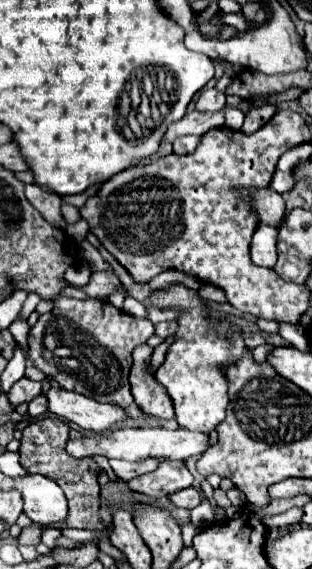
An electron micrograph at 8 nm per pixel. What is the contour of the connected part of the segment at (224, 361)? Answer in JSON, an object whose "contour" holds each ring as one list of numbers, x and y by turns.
{"contour":[[169,284,165,288,153,290,149,294,149,300,161,310,179,312,179,328,175,332,175,342,169,344,165,362,155,372,155,378,167,388,173,400,179,426,209,434,225,418,229,388,225,380,225,368,239,360,247,348,243,330,229,320,209,318,209,308,201,294,193,288,187,288,185,284]]}

